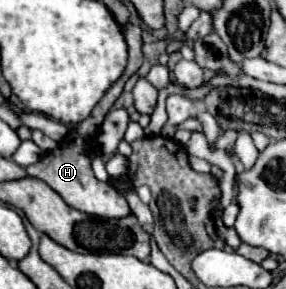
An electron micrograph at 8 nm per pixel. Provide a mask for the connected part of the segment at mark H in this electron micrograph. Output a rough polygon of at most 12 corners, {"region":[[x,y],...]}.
{"region":[[125,24],[123,76],[51,154],[27,166],[71,208],[101,218],[131,214],[111,182],[99,182],[87,142],[141,66],[141,28]]}

